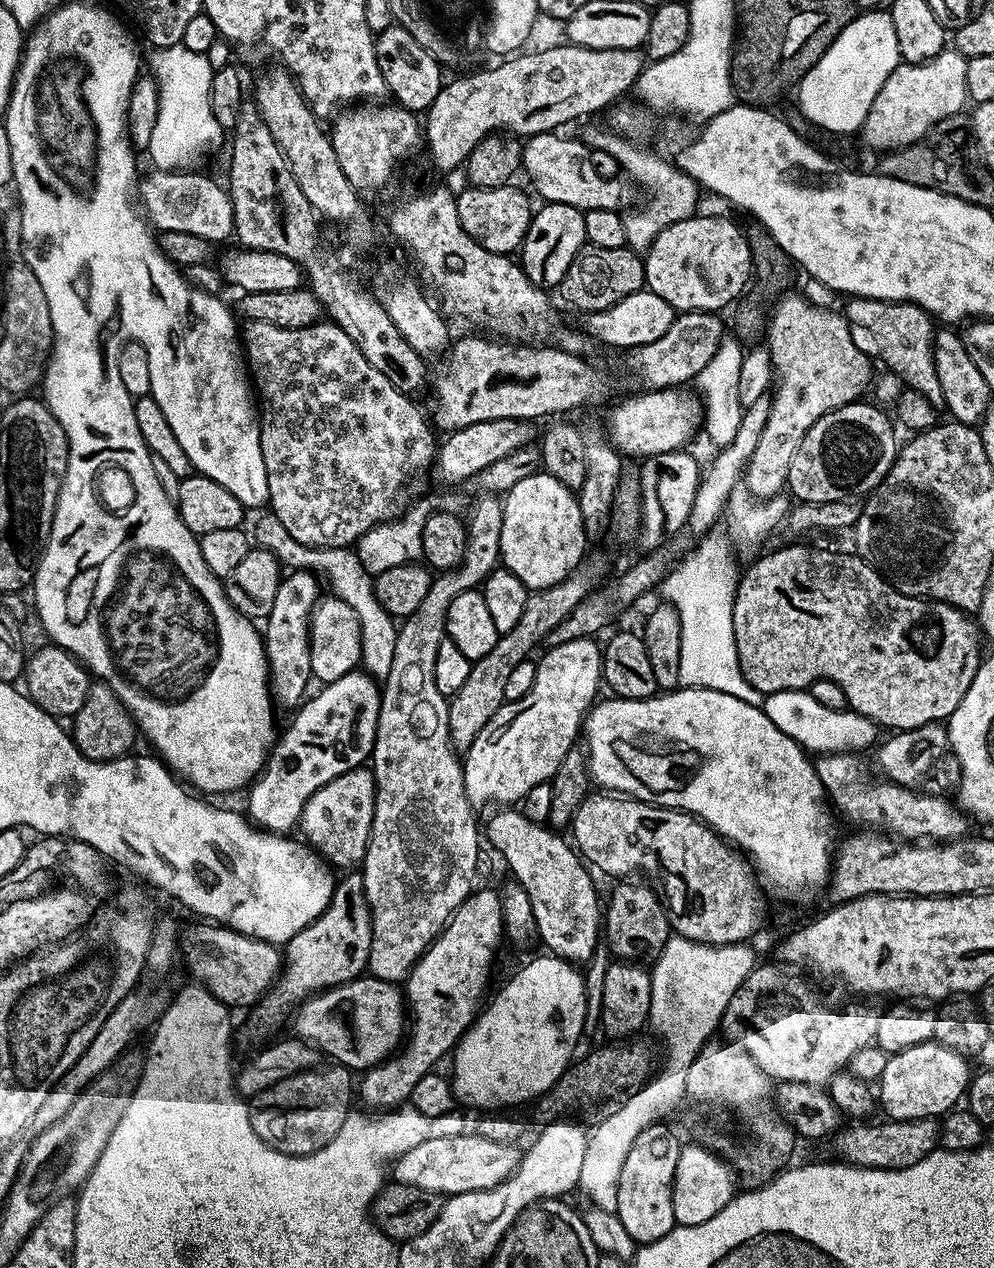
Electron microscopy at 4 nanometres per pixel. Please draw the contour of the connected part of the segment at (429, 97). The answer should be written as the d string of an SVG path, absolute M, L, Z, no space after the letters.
M399 26L382 30L375 37L374 43L378 70L382 70L382 78L386 82L391 99L410 112L427 113L428 107L434 102L434 98L438 98L442 87L441 61L426 51L418 42L418 38L410 34L410 30Z

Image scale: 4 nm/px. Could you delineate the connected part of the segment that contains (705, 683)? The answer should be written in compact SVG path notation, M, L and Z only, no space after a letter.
M708 534L699 541L700 544L684 561L677 563L662 581L663 599L676 609L676 617L680 619L682 634L682 674L681 685L689 688L709 688L722 694L730 694L741 702L750 702L750 706L763 708L765 693L754 690L740 669L738 650L734 642L734 622L732 621L732 597L736 595L738 568L732 565L732 552L729 541L717 534Z

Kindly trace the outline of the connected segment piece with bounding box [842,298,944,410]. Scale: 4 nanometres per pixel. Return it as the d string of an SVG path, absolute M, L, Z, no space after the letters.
M852 298L847 301L849 304L842 308L842 315L848 319L848 329L850 330L850 338L854 342L854 346L858 346L858 350L862 350L862 354L866 354L869 360L885 364L887 371L907 385L909 389L918 394L922 394L922 398L926 398L926 402L933 408L940 410L944 408L944 391L942 390L942 382L938 382L938 370L934 366L934 358L932 357L932 346L934 343L934 325L933 317L929 316L928 311L919 308L916 304L912 304L908 300L865 300L863 298Z

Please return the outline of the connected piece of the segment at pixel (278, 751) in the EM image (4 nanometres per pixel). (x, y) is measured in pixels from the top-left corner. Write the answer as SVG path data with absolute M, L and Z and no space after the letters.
M357 670L319 690L321 692L313 691L295 709L296 717L285 732L279 733L268 753L264 771L250 785L246 812L249 819L265 831L289 833L289 829L299 823L306 802L319 788L350 770L367 765L374 750L381 685L367 671Z

